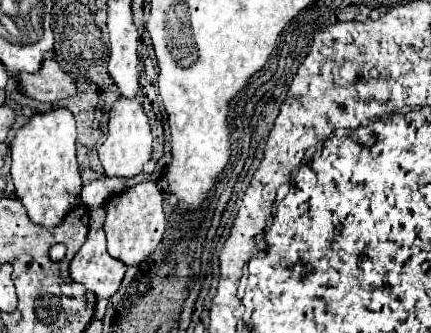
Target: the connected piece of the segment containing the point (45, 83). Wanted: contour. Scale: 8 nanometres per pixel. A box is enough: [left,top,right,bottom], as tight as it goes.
[17,58,77,102]

